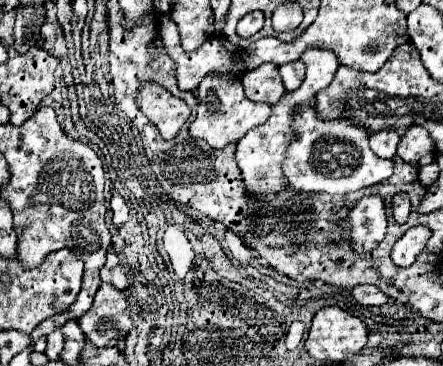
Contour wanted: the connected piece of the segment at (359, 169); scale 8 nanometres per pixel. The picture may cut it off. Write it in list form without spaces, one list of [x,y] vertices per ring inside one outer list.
[[[307,106],[295,116],[293,130],[295,138],[289,144],[283,172],[295,190],[349,194],[365,186],[379,184],[393,174],[395,168],[393,160],[375,156],[369,148],[367,132],[357,124],[341,120],[323,122],[317,118],[315,108]]]

